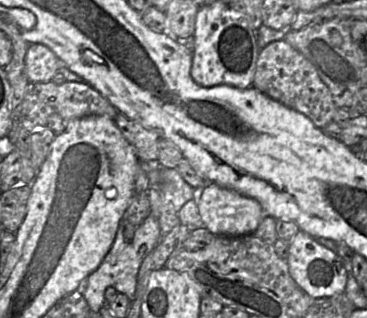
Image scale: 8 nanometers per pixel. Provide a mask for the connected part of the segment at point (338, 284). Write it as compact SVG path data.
M300 230L290 242L286 260L291 277L305 293L314 299L328 298L344 293L348 274L342 258L312 237Z

